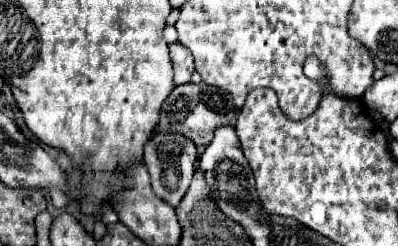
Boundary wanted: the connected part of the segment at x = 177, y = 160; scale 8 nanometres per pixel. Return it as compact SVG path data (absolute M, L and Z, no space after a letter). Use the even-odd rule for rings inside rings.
M154 132L152 140L148 140L148 144L144 146L144 164L150 172L152 190L156 192L156 196L160 196L164 202L168 202L174 208L180 204L182 196L186 194L186 190L192 182L192 176L194 176L194 166L198 160L200 160L198 146L180 134L158 134L158 132Z

